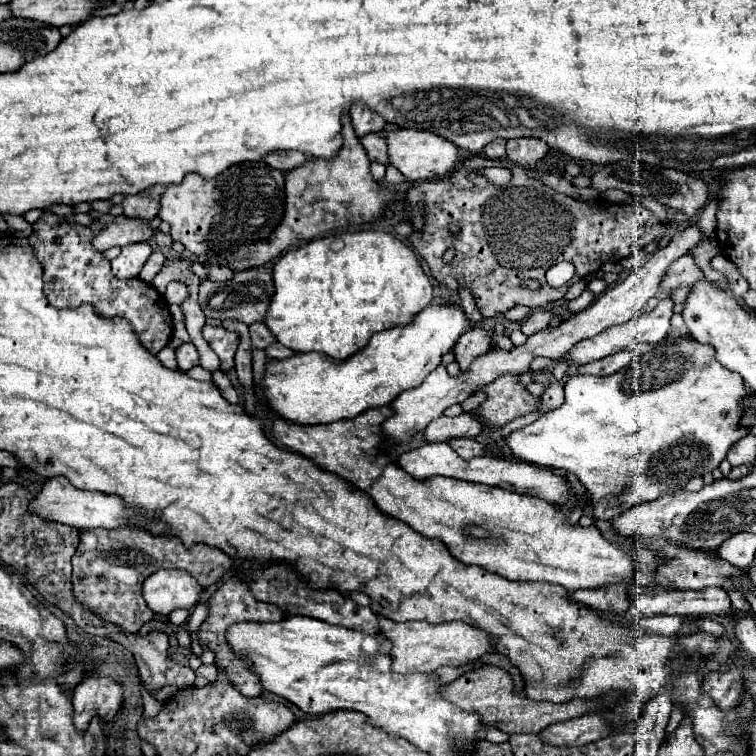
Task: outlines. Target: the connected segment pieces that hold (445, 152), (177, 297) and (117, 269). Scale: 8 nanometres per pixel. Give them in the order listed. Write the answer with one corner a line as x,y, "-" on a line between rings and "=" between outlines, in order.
410,128
392,130
386,134
386,144
388,144
388,152
390,152
390,164
396,166
404,174
404,178
410,182
444,178
444,176
452,174
454,168
458,166
458,146
452,144
450,140
430,134
430,132
410,130
=
174,280
166,286
166,292
164,292
164,298
168,304
182,304
186,298
188,298
188,286
180,280
=
138,242
138,244
128,244
122,248
118,258
112,260
112,272
120,280
130,280
136,278
146,264
148,256
152,254
152,248
148,242

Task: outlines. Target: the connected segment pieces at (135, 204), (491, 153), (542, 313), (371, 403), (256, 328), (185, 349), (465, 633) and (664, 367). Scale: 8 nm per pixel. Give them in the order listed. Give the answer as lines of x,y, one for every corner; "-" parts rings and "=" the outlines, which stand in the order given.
152,186
148,190
138,192
136,196
126,196
122,202
126,218
138,220
152,220
158,214
158,200
166,186
=
494,140
484,148
484,154
492,160
502,160
506,158
506,140
=
536,310
534,314
530,314
530,316
522,322
522,332
524,332
526,336
532,336
532,334
544,330
544,328
550,324
552,316
554,316
554,312
550,312
550,310
=
428,304
418,316
412,318
410,324
394,326
382,332
376,332
368,344
362,348
362,352
356,352
356,356
350,356
348,360
334,360
326,354
308,352
308,354
294,354
292,358
274,360
274,364
266,366
264,374
264,394
278,416
286,416
288,420
300,422
300,424
328,424
334,420
354,418
360,412
366,412
370,408
386,406
390,404
400,392
410,390
418,386
426,374
430,374
438,364
440,356
450,352
458,338
470,330
470,320
464,314
464,308
460,304
=
254,322
254,324
250,324
250,338
252,338
252,346
254,346
254,348
260,348
260,350
268,348
270,344
276,344
274,334
266,328
264,322
=
184,342
182,346
176,348
176,358
178,358
180,370
190,370
192,366
198,364
198,350
192,342
=
379,616
380,633
384,638
392,640
390,656
394,660
394,672
410,674
410,672
434,672
440,666
462,666
482,658
488,652
494,652
496,636
488,634
482,628
470,626
466,622
392,622
=
680,340
678,344
664,344
660,348
654,348
654,350
646,352
646,354
640,354
632,364
628,364
626,368
622,368
620,372
616,372
612,376
604,376
604,378
588,376
588,374
570,376
568,382
566,382
566,400
564,400
564,404
560,408
556,408
556,410
550,410
550,412
542,414
536,422
510,432
504,438
504,442
506,442
508,450
510,450
510,456
514,456
516,460
536,464
536,466
542,466
542,468
560,468
564,472
574,472
576,478
584,484
584,488
590,494
592,518
594,520
612,520
612,518
620,516
622,512
630,510
630,508
634,508
638,504
655,500
662,491
661,484
666,484
666,490
672,490
672,488
678,488
680,482
690,482
692,476
688,476
688,474
702,475
716,470
718,464
726,458
730,446
738,438
742,438
746,434
744,428
738,428
738,420
742,416
738,400
742,396
746,396
746,394
748,394
748,390
744,386
744,380
738,374
726,370
722,364
718,364
718,360
714,360
714,350
710,346
696,344
696,340

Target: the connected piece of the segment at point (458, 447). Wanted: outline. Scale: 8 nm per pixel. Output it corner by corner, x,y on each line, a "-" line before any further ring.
454,438
450,440
450,446
458,452
460,458
464,460
472,460
476,456
484,456
486,450
484,450
484,444
480,444
478,440
474,438

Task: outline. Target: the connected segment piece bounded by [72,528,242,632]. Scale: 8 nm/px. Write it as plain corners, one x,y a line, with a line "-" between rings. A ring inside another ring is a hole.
90,528
80,532
80,544
72,558
72,592
76,602
90,608
98,618
112,622
124,632
138,632
144,624
154,618
142,598
144,580
160,568
182,568
190,570
194,578
204,586
212,586
228,576
232,570
238,574
240,568
234,566
232,558
222,550
208,544
186,546
178,536
154,536
148,530
136,528
-
100,578
100,584
98,584

